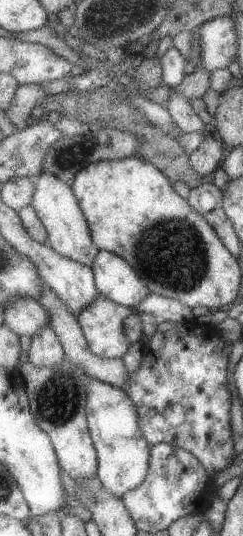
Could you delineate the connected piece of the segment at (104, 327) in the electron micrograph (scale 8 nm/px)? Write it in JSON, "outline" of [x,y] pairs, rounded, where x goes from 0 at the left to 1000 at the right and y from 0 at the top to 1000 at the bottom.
{"outline":[[[424,547],[321,586],[370,651],[428,670],[498,670],[539,638],[519,623],[514,595],[572,584],[440,556]]]}

